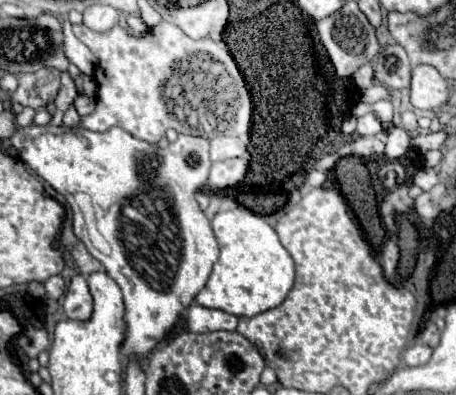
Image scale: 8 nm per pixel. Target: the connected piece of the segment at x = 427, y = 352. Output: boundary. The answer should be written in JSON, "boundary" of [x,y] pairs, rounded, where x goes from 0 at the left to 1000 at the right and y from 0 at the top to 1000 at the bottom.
{"boundary":[[[901,873],[884,889],[884,914],[893,929],[914,929],[914,924],[932,924],[945,909],[945,878],[936,873]]]}

